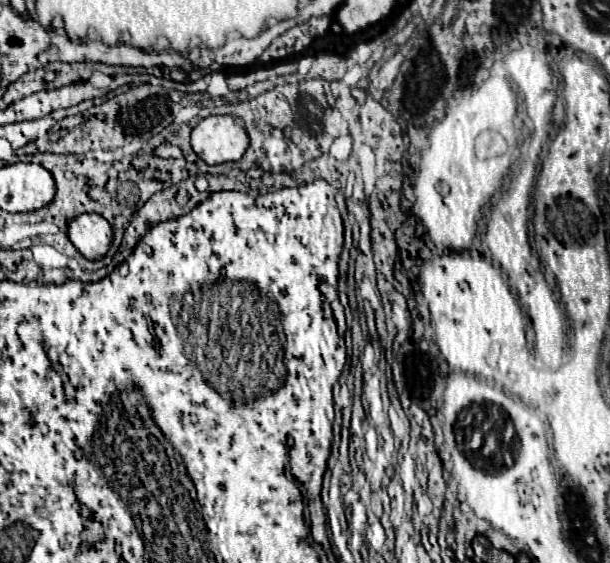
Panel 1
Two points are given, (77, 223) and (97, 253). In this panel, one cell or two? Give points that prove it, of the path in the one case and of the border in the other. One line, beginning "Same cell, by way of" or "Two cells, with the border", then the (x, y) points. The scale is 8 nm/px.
Same cell, by way of (84, 240)

